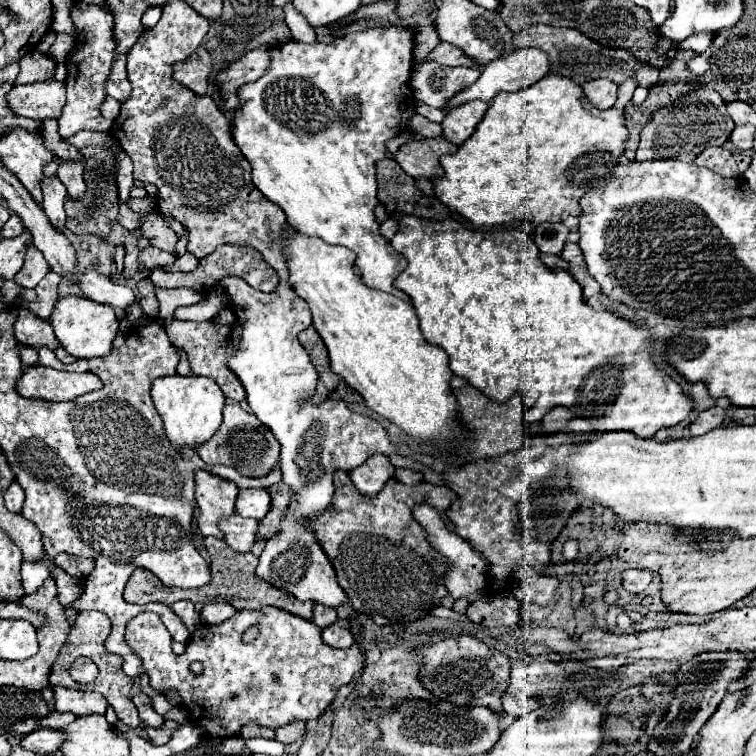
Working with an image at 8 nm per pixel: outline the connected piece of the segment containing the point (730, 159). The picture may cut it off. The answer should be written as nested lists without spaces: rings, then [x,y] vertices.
[[[707,147],[699,157],[695,159],[695,165],[707,167],[723,177],[739,177],[739,169],[735,163],[735,155],[725,147]]]

